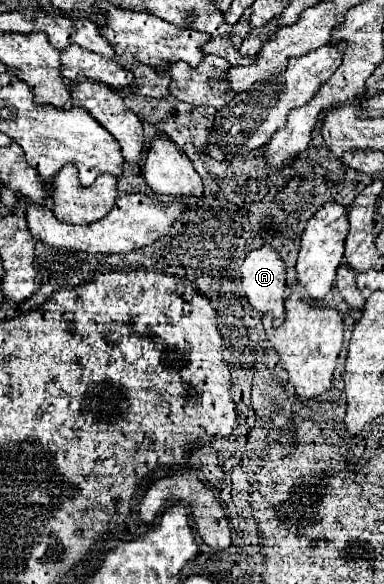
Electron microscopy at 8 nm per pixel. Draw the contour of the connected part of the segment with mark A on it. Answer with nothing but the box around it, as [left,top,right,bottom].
[241,246,285,324]

